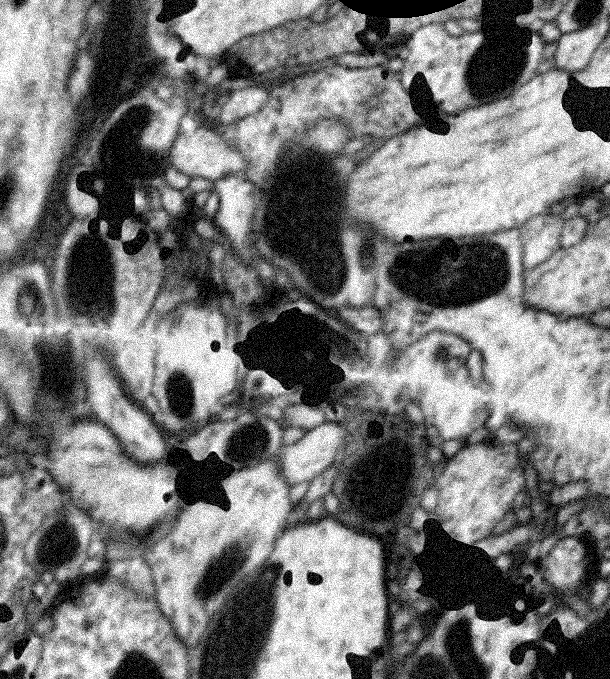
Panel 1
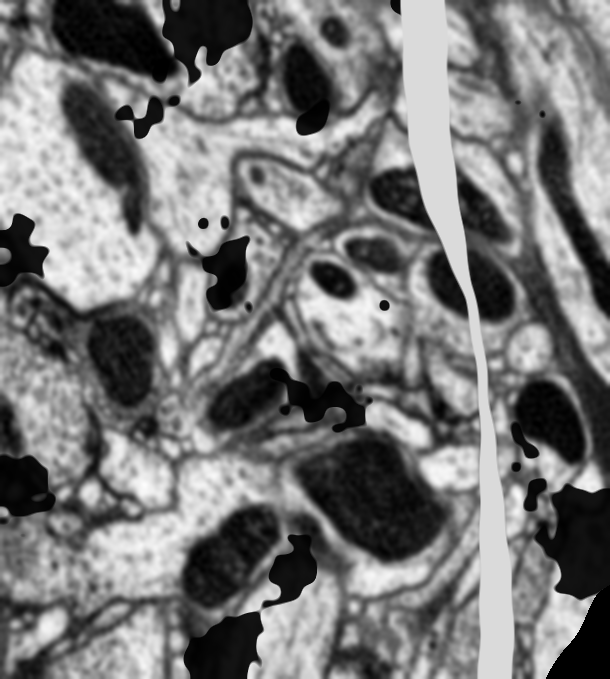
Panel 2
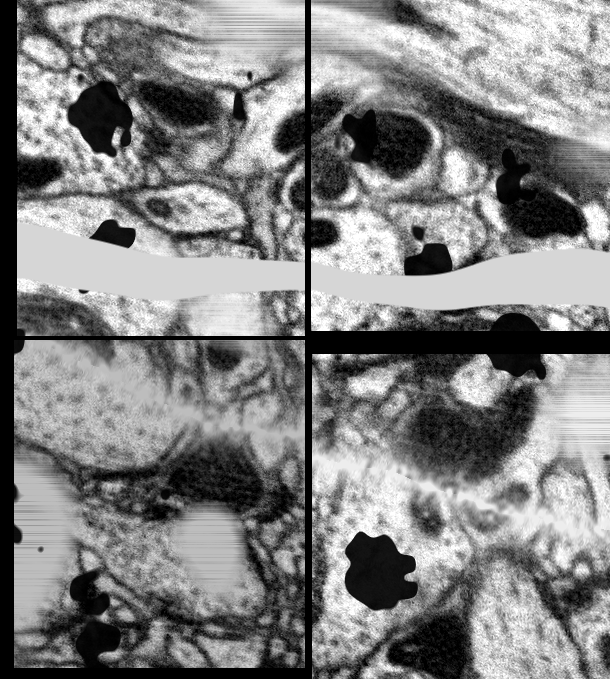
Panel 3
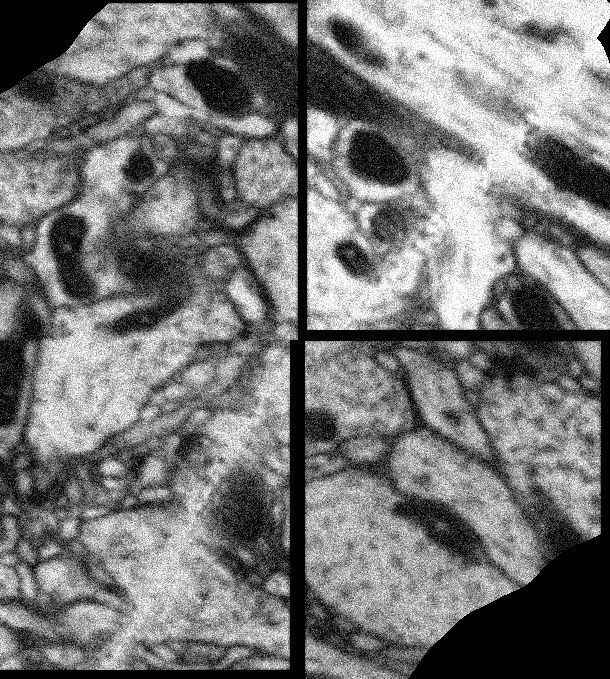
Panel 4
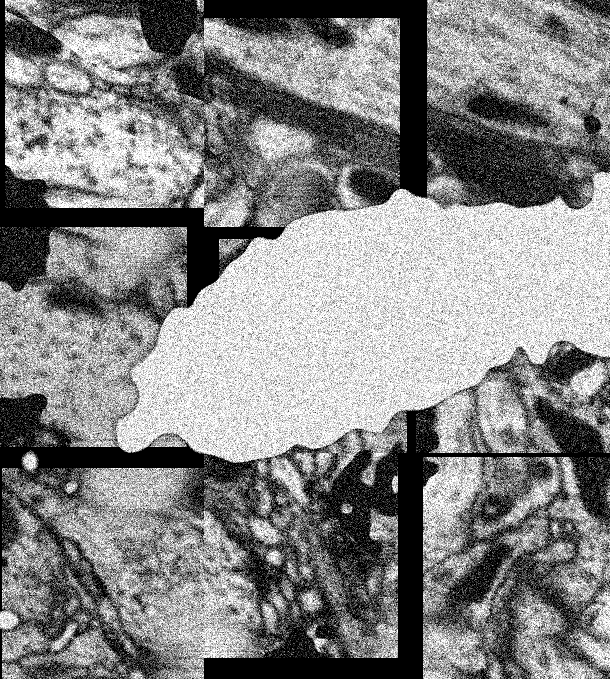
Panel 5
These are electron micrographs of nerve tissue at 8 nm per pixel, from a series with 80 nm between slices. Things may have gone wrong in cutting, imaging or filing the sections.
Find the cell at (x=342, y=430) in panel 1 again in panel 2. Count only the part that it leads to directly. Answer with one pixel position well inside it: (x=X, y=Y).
(x=190, y=314)

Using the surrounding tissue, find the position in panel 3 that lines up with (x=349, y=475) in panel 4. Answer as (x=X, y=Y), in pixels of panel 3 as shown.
(x=162, y=364)

